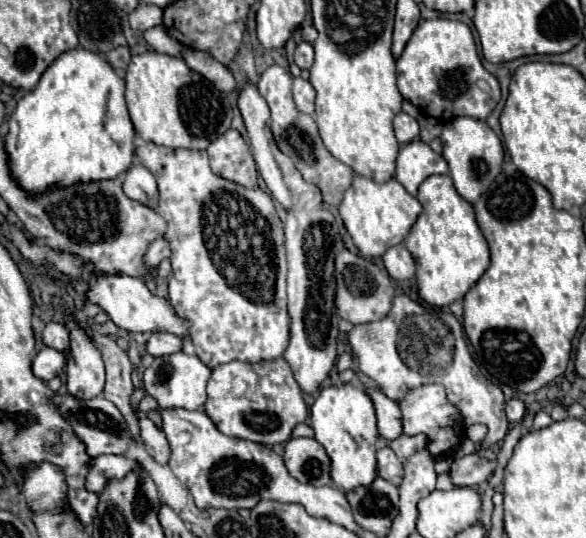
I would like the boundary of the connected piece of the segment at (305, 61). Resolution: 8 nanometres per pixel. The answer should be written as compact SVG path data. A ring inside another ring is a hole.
M308 42L298 44L298 48L294 52L294 62L300 68L310 68L312 62L314 62L314 48L312 48L312 44L308 44Z

